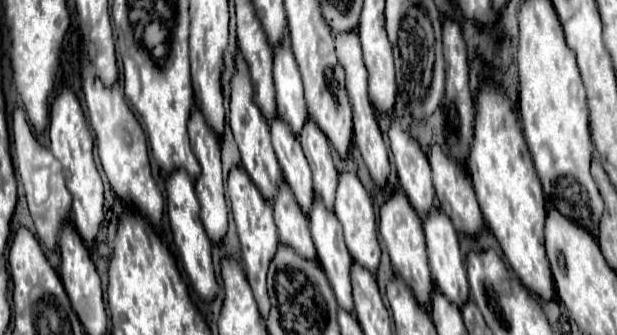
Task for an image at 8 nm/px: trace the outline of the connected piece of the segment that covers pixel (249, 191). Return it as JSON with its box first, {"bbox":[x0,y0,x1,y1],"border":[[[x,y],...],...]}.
{"bbox":[228,165,278,317],"border":[[[236,165],[228,175],[228,195],[230,195],[230,203],[232,203],[232,213],[234,213],[238,237],[240,237],[242,261],[244,261],[254,297],[258,301],[260,313],[264,317],[266,309],[270,309],[270,299],[268,299],[268,293],[266,293],[266,271],[268,271],[268,265],[270,265],[270,261],[276,253],[276,247],[278,247],[278,229],[274,225],[272,207],[262,197],[262,193],[258,193],[258,189],[250,181],[250,177],[246,177],[246,171],[242,169],[242,165]]]}

